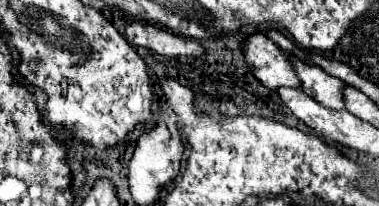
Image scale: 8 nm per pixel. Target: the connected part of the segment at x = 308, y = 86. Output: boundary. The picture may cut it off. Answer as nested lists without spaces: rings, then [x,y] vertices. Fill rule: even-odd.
[[[290,56],[290,62],[298,74],[298,80],[302,82],[302,90],[306,94],[310,94],[316,102],[320,102],[322,106],[328,106],[330,110],[342,110],[344,102],[342,102],[342,88],[344,82],[326,74],[324,70],[320,70],[320,66],[310,66],[302,60],[298,60],[296,56]]]

